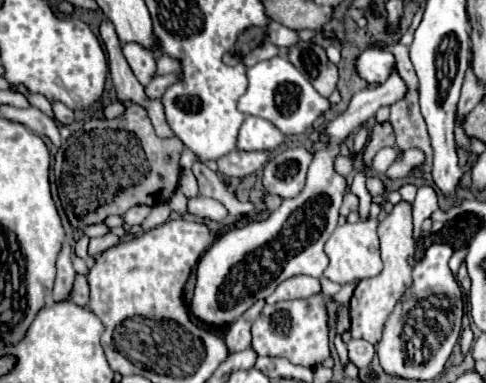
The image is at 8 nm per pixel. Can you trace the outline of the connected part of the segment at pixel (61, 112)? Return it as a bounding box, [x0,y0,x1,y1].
[52,103,74,126]

